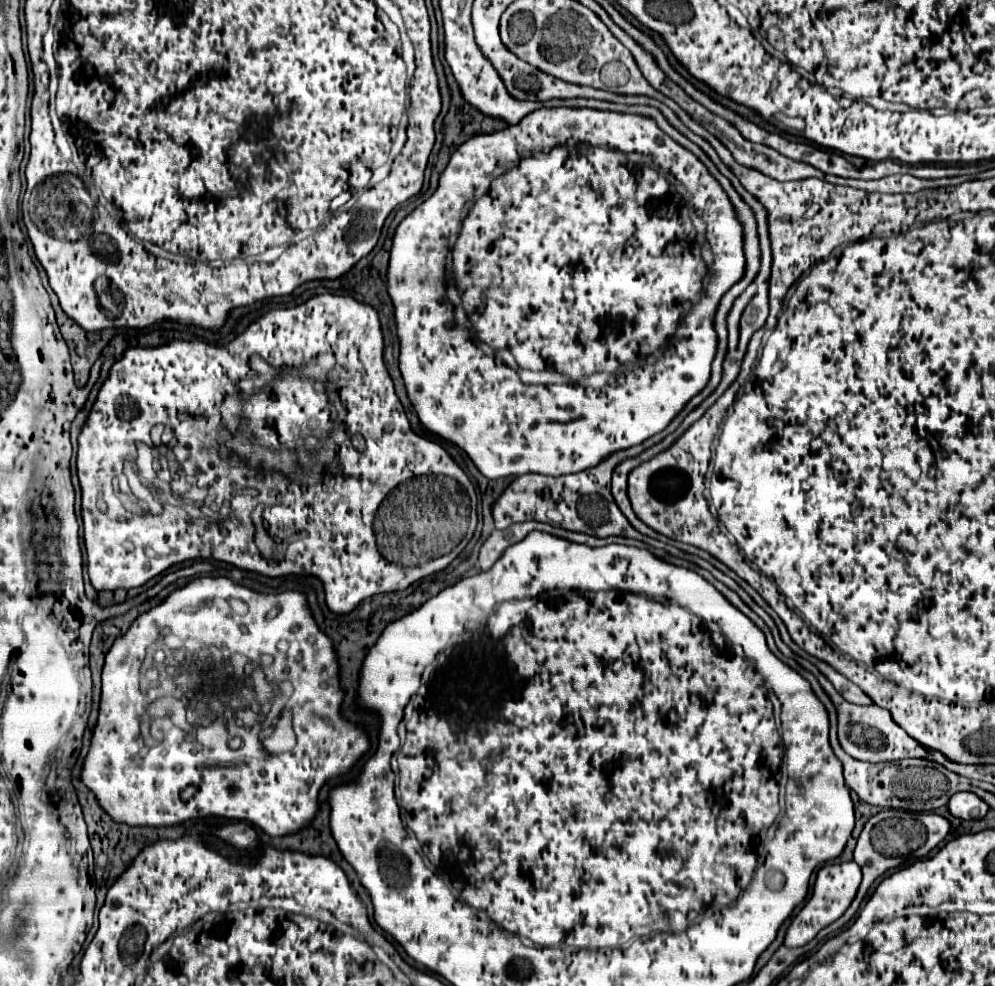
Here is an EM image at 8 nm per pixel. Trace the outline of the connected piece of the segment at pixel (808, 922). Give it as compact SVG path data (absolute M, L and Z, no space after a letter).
M849 861L849 863L835 863L835 865L825 865L823 869L819 869L817 873L817 879L815 879L815 885L813 885L813 895L811 899L805 903L805 907L797 913L797 917L793 917L791 925L787 927L787 933L785 933L785 947L803 947L807 945L823 927L831 925L833 921L837 921L845 911L847 907L851 905L851 901L855 899L855 893L859 889L859 883L861 883L861 869L855 861Z

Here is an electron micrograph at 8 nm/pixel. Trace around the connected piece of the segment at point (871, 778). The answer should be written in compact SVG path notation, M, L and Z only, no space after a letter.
M837 749L835 755L843 763L843 775L849 789L853 789L861 801L877 807L891 807L891 809L905 809L917 813L935 811L951 799L951 795L959 791L971 791L971 785L965 777L951 773L939 763L929 759L901 759L891 763L863 763L849 757L843 749Z

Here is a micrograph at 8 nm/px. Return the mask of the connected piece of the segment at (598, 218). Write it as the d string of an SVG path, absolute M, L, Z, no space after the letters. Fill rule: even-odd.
M557 107L557 109L539 109L539 111L535 111L535 113L529 113L529 115L527 115L527 117L523 117L523 121L521 121L521 123L519 123L519 125L511 125L511 127L507 127L507 129L503 129L503 131L497 131L497 133L491 133L491 135L479 135L479 137L473 137L473 141L479 141L479 145L467 145L467 143L463 143L463 145L460 145L460 146L459 146L459 147L458 147L458 149L457 149L457 150L456 150L456 151L455 151L455 152L454 152L454 153L453 153L453 154L452 154L452 156L451 156L451 158L450 158L450 161L449 161L449 163L448 163L448 165L447 165L447 167L446 167L446 168L445 168L445 170L444 170L444 171L443 171L443 172L442 172L442 174L441 174L441 181L439 181L439 183L438 183L438 187L437 187L437 189L435 189L435 193L433 193L433 195L431 195L431 197L429 197L429 199L427 199L427 201L425 201L425 203L421 203L421 205L419 205L419 207L417 207L417 209L415 209L415 211L413 211L413 213L411 213L411 215L407 215L407 217L405 217L405 219L403 219L403 221L401 221L401 225L399 225L399 227L397 227L397 233L395 233L395 237L393 237L393 247L391 247L391 261L389 261L389 273L387 273L387 291L389 291L389 295L391 295L391 299L393 299L393 305L395 305L395 319L397 319L397 333L399 333L399 343L401 343L401 355L399 355L399 369L401 369L401 371L403 371L403 379L405 379L405 387L407 387L407 395L409 395L409 401L411 401L411 403L413 403L413 407L415 407L415 411L417 411L417 415L419 415L419 421L421 421L421 423L423 423L423 425L425 425L425 427L427 427L427 429L429 429L429 431L433 431L433 433L437 433L437 435L439 435L439 437L443 437L443 439L447 439L447 441L451 441L451 443L455 443L455 445L459 445L459 447L461 447L461 449L463 449L463 451L465 451L465 453L467 453L467 455L469 455L469 457L471 457L471 459L473 459L473 463L475 463L475 465L477 465L477 469L479 469L479 471L481 471L481 473L483 473L483 475L485 475L485 477L489 477L489 479L499 479L499 477L509 477L509 475L525 475L525 473L541 473L541 475L551 475L551 477L559 477L559 475L569 475L569 473L579 473L579 471L583 471L583 469L589 469L589 467L595 467L595 465L597 465L597 463L599 463L599 461L601 461L601 459L605 459L605 457L607 457L607 455L611 455L611 453L613 453L613 451L621 451L621 449L627 449L627 447L633 447L633 445L639 445L639 443L643 443L643 441L645 441L645 439L649 439L649 437L651 437L651 435L655 435L655 433L659 433L659 431L663 431L663 429L665 429L665 427L667 427L667 425L669 425L669 423L671 423L671 419L673 419L673 417L675 417L675 415L677 415L677 413L679 413L679 411L681 411L681 409L683 409L683 405L685 405L685 403L687 403L687 401L689 401L689 399L691 399L691 397L695 397L695 395L697 395L697 393L699 393L699 391L701 391L701 389L703 389L703 387L705 387L705 385L707 385L707 381L709 381L709 373L711 373L711 361L713 361L713 357L715 357L715 351L717 351L717 337L715 337L715 331L713 331L713 319L714 319L714 316L713 316L713 315L715 315L715 311L716 311L716 310L717 310L717 307L718 307L718 305L719 305L719 301L721 301L721 297L723 297L723 293L725 293L725 291L729 291L729 289L731 289L731 287L733 287L733 285L735 285L735 283L737 283L737 281L739 281L739 279L741 279L741 265L745 265L745 259L743 259L743 227L741 227L741 225L739 225L739 221L737 221L737 219L735 219L735 211L733 211L733 205L731 205L731 203L729 203L729 199L727 199L727 195L725 195L725 191L723 191L723 189L721 189L721 185L719 185L719 183L717 183L717 181L715 181L715 179L713 179L713 177L711 177L711 175L709 175L709 171L707 171L707 167L705 167L705 165L703 165L703 163L701 163L701 161L699 161L699 159L697 159L697 157L695 157L695 155L693 155L693 153L689 153L689 151L687 151L687 149L683 149L683 147L681 147L681 145L679 145L679 143L675 143L675 141L673 141L673 139L671 139L671 137L667 137L667 135L665 135L665 133L663 133L663 131L661 131L661 129L659 129L659 127L657 127L657 125L655 125L655 121L653 121L653 119L649 119L649 117L637 117L637 115L625 115L625 113L611 113L611 111L595 111L595 109L567 109L567 107ZM531 149L549 149L549 151L545 151L545 153L531 153ZM627 153L643 153L643 157L648 157L648 158L651 158L651 159L652 159L652 160L653 160L653 163L654 163L654 165L653 165L653 167L655 167L655 168L658 168L658 169L659 169L659 171L660 171L660 172L662 172L662 173L659 173L659 171L657 171L657 169L651 169L651 171L647 171L647 169L645 169L645 167L643 167L643 165L633 165L633 163L631 163L631 161L629 161L629 157L627 157ZM510 165L513 165L513 169L509 169L509 171L507 171L507 173L505 173L505 175L501 175L501 179L497 179L497 181L493 181L493 187L491 187L491 180L488 180L488 182L484 182L484 181L485 181L485 180L483 180L483 181L481 181L481 179L485 179L485 177L487 177L487 176L490 176L490 175L493 175L493 174L496 174L496 173L498 173L498 172L499 172L499 171L501 171L501 170L502 170L502 171L505 171L505 170L506 170L506 169L508 169L508 168L507 168L507 167L509 167L509 166L510 166ZM663 173L671 173L671 175L669 175L669 178L667 178L667 179L669 179L669 180L668 180L668 182L669 182L669 184L670 184L670 185L671 185L671 186L673 186L673 185L674 185L674 186L675 186L675 188L676 188L676 193L677 193L677 194L678 194L678 192L677 192L677 191L678 191L678 190L679 190L679 192L680 192L680 193L679 193L679 195L678 195L678 196L679 196L679 197L680 197L680 199L681 199L681 201L682 201L682 200L683 200L683 201L687 201L687 202L686 202L686 204L687 204L687 205L688 205L688 206L689 206L689 207L690 207L690 208L691 208L691 209L697 209L697 210L698 210L698 211L699 211L699 213L700 213L700 215L701 215L701 218L702 218L702 219L703 219L703 220L705 220L705 221L706 221L706 223L707 223L707 230L706 230L706 232L705 232L705 233L704 233L704 235L705 235L705 242L704 242L704 244L703 244L703 247L704 247L704 248L707 248L707 249L709 249L709 251L713 251L713 257L714 257L714 263L713 263L713 265L711 265L711 267L708 267L708 268L707 268L707 271L705 271L705 263L703 263L703 261L701 261L701 255L699 255L699 249L697 249L697 245L695 245L695 235L697 235L697 233L695 233L695 227L693 227L693 223L691 223L691 219L689 219L689 213L687 213L687 209L685 209L685 205L683 205L683 203L681 203L681 201L679 201L679 199L677 199L677 197L675 197L675 195L671 195L671 189L669 189L669 185L667 185L667 181L665 181L665 175L663 175ZM475 195L480 195L480 196L482 196L482 195L483 195L483 197L477 197L477 201L475 201L475 207L473 207L473 209L471 209L471 211L469 211L469 215L467 215L467 217L465 217L465 219L463 219L463 213L467 213L467 205L469 205L469 203L471 203L471 202L472 202L472 201L473 201L473 200L474 200L474 198L475 198ZM453 233L459 233L459 237L457 237L457 243L455 243L455 247L453 247L453 275L455 275L455 279L457 279L457 289L459 289L459 293L461 293L461 299L463 299L463 305L465 305L465 311L467 311L467 315L469 315L469 319L471 319L471 323L473 323L473 329L475 329L475 333L479 333L479 341L483 341L483 343L487 343L487 345L489 345L489 347L493 347L493 349L501 349L501 347L509 347L509 349L511 349L511 351L513 351L513 355L515 355L515 359L517 359L517 363L519 363L519 361L527 361L527 365L521 365L521 367L527 367L527 369L535 369L535 371L539 371L539 369L557 369L557 371L563 371L563 373L567 373L567 375L569 375L569 377L571 377L571 381L577 381L577 379L579 379L579 377L581 377L581 375L583 375L583 373L595 373L595 371L601 371L601 369L603 369L603 367L605 367L605 365L607 365L607 359L609 359L609 357L617 357L617 361L619 361L619 363L621 363L621 365L623 365L623 363L627 363L627 361L635 361L635 357L637 357L637 353L639 353L639 351L641 351L641 349L639 349L639 345L643 345L643 351L645 351L645 349L651 349L651 351L649 351L649 353L652 353L652 354L648 354L648 355L647 355L647 357L646 357L646 361L648 361L648 362L646 362L646 361L642 361L642 357L639 357L639 360L638 360L638 362L637 362L637 361L635 361L635 364L636 364L636 365L635 365L635 367L634 367L634 366L632 366L632 365L631 365L631 369L630 369L630 367L629 367L629 371L627 371L627 375L625 375L625 371L624 371L624 370L623 370L623 368L622 368L622 370L621 370L621 372L620 372L620 373L619 373L619 374L620 374L620 375L621 375L621 377L617 377L617 381L609 381L609 383L607 383L607 385L605 385L605 387L603 387L603 389L601 389L601 391L595 391L595 389L583 389L583 387L579 387L579 385L539 385L539 387L537 387L537 385L531 385L531 387L529 387L529 385L523 385L523 383L521 383L521 377L519 377L519 373L517 373L517 371L515 371L515 369L511 369L511 367L507 367L507 365L505 365L505 363L503 363L503 361L499 361L499 359L497 359L497 357L495 357L495 355L485 355L485 351L483 351L483 349L481 349L481 343L479 343L479 341L477 341L477 339L473 339L473 337L471 337L471 329L469 329L469 327L465 327L465 325L457 325L457 323L455 323L455 315L453 315L453 303L451 303L451 301L449 301L449 299L447 299L447 287L449 287L449 283L451 283L451 273L447 273L447 257L449 257L449 251L451 251L451 243L449 243L449 237L451 237L451 235L453 235ZM707 274L708 274L708 277L709 277L709 283L707 283L707 286L706 286L706 287L705 287L705 289L704 289L704 291L705 291L705 292L704 292L704 294L703 294L703 296L702 296L702 298L701 298L701 300L700 300L700 301L699 301L699 303L697 303L697 304L696 304L696 305L694 305L694 306L693 306L693 307L692 307L692 308L691 308L691 310L690 310L690 311L689 311L689 307L691 307L691 303L695 303L695 299L697 299L697 297L699 297L699 295L701 295L701 293L703 293L703 283L705 283L705 277L707 277ZM647 281L661 281L661 287L663 287L663 299L665 299L665 297L667 297L667 299L669 299L669 297L671 297L671 299L679 299L679 301L647 301ZM671 337L673 337L673 343L672 343L672 345L673 345L673 351L671 351L671 353L668 353L668 346L669 346L669 344L668 344L668 343L669 343L669 339L671 339ZM661 347L665 347L665 348L664 348L664 350L663 350L663 353L662 353L662 356L663 356L663 357L662 357L662 356L654 356L654 354L656 354L656 352L655 352L655 353L653 353L653 351L657 351L657 349L661 349Z

